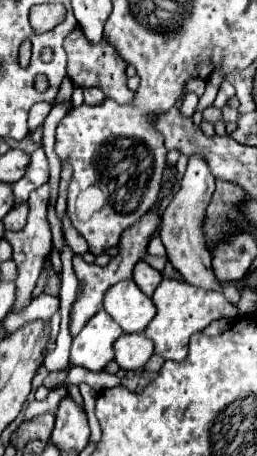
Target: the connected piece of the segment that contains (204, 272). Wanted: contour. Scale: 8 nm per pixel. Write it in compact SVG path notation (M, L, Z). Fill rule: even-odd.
M189 157L189 165L187 165L187 171L183 175L181 187L163 211L159 237L161 237L161 241L167 249L167 259L183 275L183 279L189 285L221 291L221 293L225 293L227 301L237 303L241 293L233 285L223 287L215 279L213 269L211 269L211 253L205 245L205 233L201 233L201 225L203 225L203 219L205 219L205 205L209 205L209 197L213 195L213 189L215 189L215 177L209 169L209 163L203 157Z

